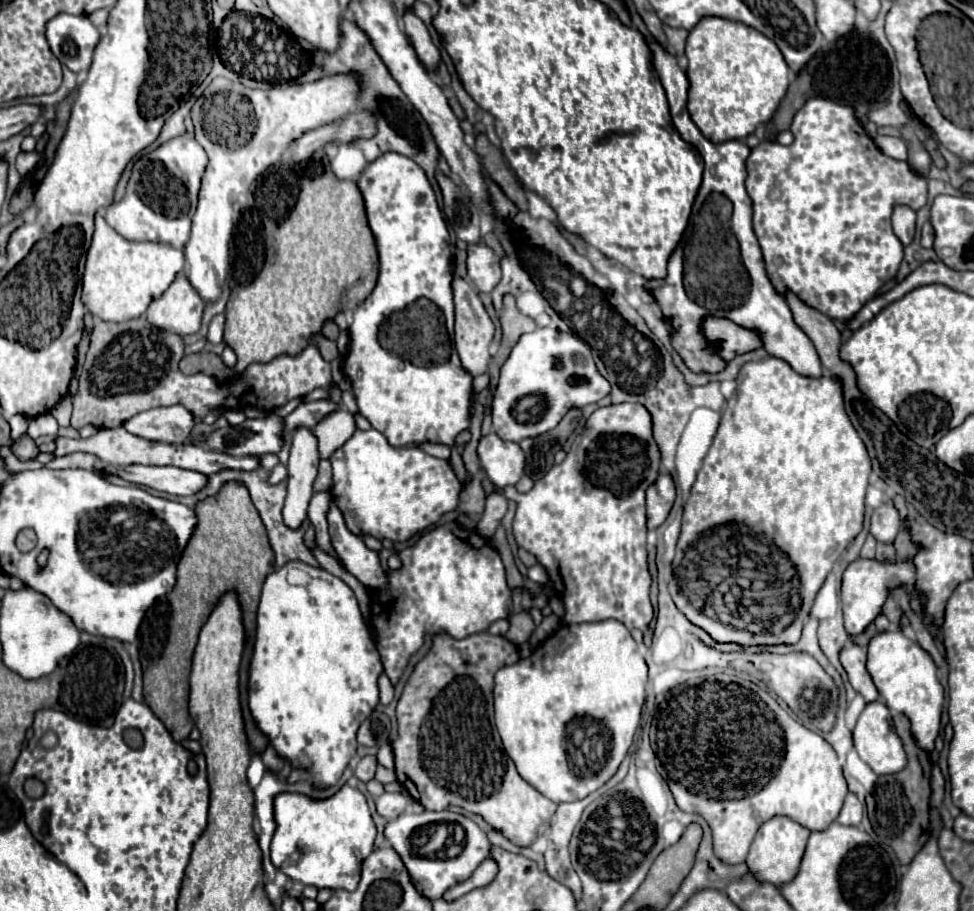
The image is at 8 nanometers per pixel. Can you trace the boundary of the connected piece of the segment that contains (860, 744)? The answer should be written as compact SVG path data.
M871 702L865 706L865 710L861 712L855 730L853 730L853 742L855 742L855 750L861 756L863 762L867 762L871 766L871 770L879 776L883 774L897 774L905 768L907 764L907 756L901 744L901 738L897 736L893 722L891 722L891 712L883 702Z

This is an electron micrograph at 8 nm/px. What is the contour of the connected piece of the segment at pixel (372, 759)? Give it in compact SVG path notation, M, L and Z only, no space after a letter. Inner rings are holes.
M363 756L355 766L355 776L363 782L369 782L377 770L377 756Z

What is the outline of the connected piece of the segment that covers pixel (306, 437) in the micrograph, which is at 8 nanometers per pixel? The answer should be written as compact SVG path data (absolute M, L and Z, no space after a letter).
M305 426L293 432L291 456L289 456L289 478L287 478L287 500L283 508L283 518L289 528L299 528L307 518L307 506L313 496L313 482L317 476L317 438Z

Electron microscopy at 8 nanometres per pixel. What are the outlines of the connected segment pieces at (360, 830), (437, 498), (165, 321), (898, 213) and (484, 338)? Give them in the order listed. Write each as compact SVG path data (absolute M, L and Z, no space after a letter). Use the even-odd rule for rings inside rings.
M343 784L331 798L325 800L313 800L305 794L293 792L277 794L273 802L273 818L277 824L271 840L271 860L275 868L283 870L289 878L297 882L311 884L317 888L343 888L343 890L357 888L361 878L361 864L373 852L373 842L377 834L371 812L367 808L367 800L357 788Z
M355 430L355 434L341 446L341 450L333 452L331 466L333 466L333 500L343 512L347 528L363 538L373 536L377 540L391 540L391 542L407 542L417 532L425 530L431 524L437 524L445 512L453 512L459 504L459 492L463 484L457 480L453 468L447 460L429 456L421 448L395 448L387 442L387 438L377 430Z
M181 272L169 290L149 304L145 318L161 330L171 330L185 336L199 330L203 308L203 298L197 294L197 290L193 290L193 286L189 286L189 280Z
M897 204L891 216L891 222L893 222L895 236L901 240L903 246L907 246L915 234L915 212L909 206Z
M455 276L453 282L453 304L455 304L455 348L459 352L459 358L465 366L465 370L471 374L471 376L479 376L483 372L487 372L487 364L489 364L489 344L493 340L493 332L495 332L495 326L489 318L489 314L485 312L477 292L473 290L473 286Z

